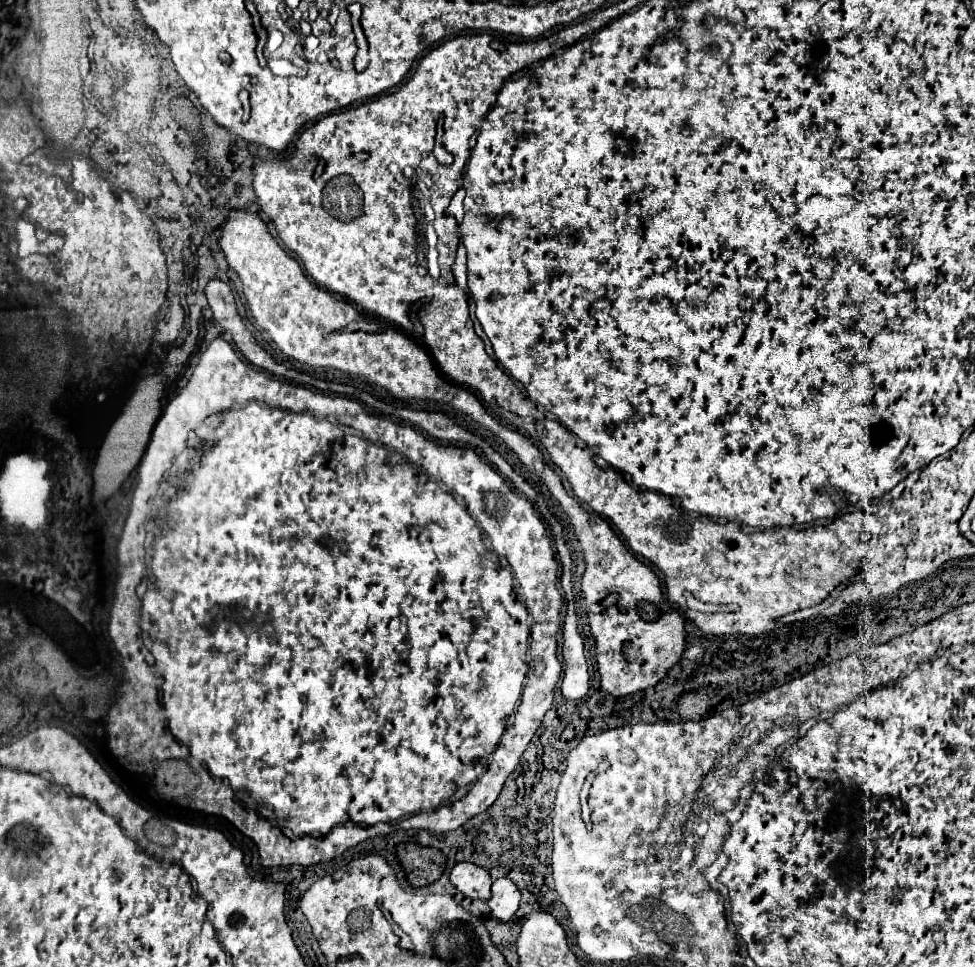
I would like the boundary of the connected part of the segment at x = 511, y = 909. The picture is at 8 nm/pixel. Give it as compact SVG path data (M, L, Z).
M503 877L503 879L493 881L491 891L493 891L493 897L487 903L491 907L493 917L497 917L501 921L511 921L519 909L519 901L521 901L521 893L519 893L517 885L511 879Z

